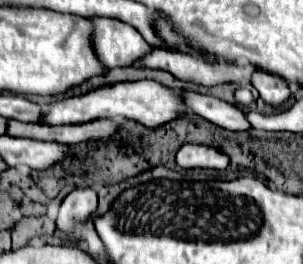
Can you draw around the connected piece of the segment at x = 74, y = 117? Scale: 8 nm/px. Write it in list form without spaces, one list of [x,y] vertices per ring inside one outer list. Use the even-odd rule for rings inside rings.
[[[134,81],[134,83],[116,83],[110,87],[90,91],[80,97],[54,101],[50,105],[48,115],[42,117],[42,123],[76,125],[76,123],[88,123],[88,121],[94,121],[100,117],[124,117],[124,119],[134,119],[150,129],[156,129],[164,123],[170,123],[172,119],[176,119],[180,115],[184,115],[182,97],[178,97],[170,87],[164,87],[158,81]]]

